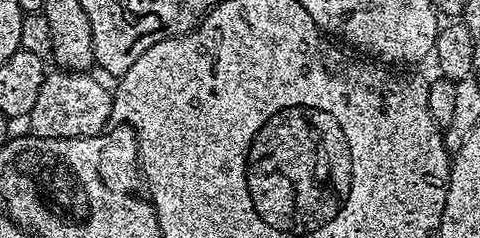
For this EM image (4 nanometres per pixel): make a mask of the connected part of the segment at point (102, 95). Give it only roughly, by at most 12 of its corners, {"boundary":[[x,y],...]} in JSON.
{"boundary":[[91,72],[44,77],[29,115],[36,138],[92,138],[112,91]]}

